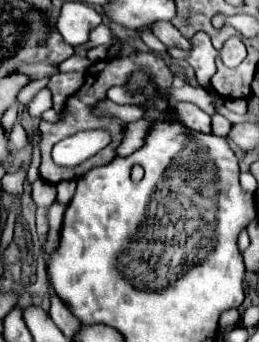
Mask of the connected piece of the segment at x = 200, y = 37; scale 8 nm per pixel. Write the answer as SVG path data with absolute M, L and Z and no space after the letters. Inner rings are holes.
M199 31L193 35L191 39L191 51L189 53L181 53L179 49L169 49L169 55L175 59L185 59L189 61L189 65L195 69L197 73L197 81L201 87L209 89L211 87L211 75L215 73L215 57L217 51L211 45L211 39L207 33Z

